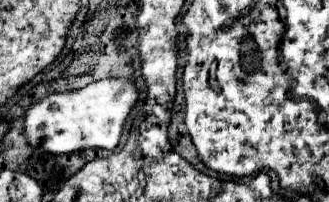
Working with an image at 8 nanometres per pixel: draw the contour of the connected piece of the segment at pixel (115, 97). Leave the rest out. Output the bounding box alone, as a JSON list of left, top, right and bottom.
[24,79,138,155]

